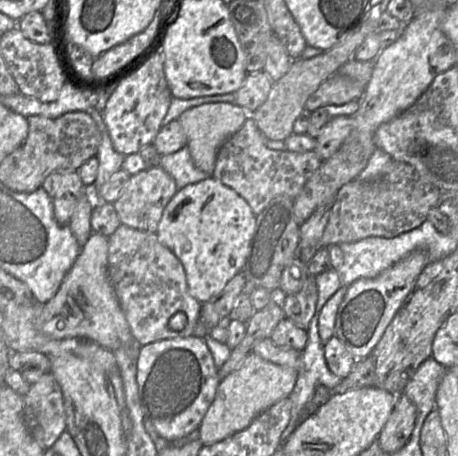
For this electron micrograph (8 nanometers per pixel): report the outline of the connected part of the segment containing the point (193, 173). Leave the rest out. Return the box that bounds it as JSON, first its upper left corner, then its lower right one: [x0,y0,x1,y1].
[160,146,211,190]

